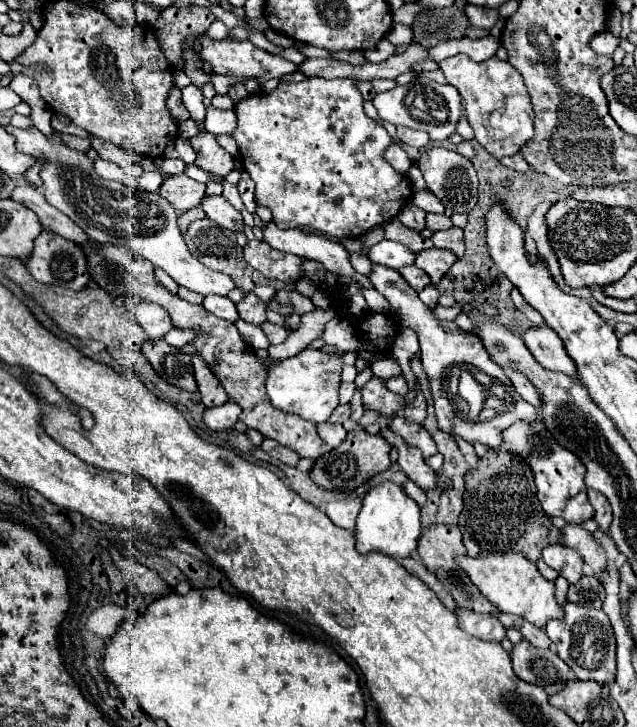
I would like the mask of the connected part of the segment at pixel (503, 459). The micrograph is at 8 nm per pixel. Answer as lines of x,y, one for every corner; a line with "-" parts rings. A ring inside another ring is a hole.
490,449
490,453
478,461
478,467
466,475
460,527
468,529
470,537
486,553
522,553
532,563
542,557
542,551
548,545
556,545
562,535
560,529
552,525
544,509
540,509
528,465
508,451
496,449

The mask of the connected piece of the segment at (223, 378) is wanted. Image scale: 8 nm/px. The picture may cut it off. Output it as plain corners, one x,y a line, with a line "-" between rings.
156,283
156,303
166,309
166,313
172,319
172,325
176,329
188,329
188,331
196,333
196,337
190,343
194,347
194,355
200,357
200,359
204,359
204,363
212,369
212,373
216,375
216,379
226,389
228,399
232,403
238,403
242,407
242,415
240,415
242,423
246,423
250,429
260,431
264,437
274,439
274,441
278,441
284,447
290,447
300,457
316,459
316,457
320,457
320,455
324,455
324,453
328,453
332,449
330,445
326,445
318,437
316,423
304,421
302,417
288,415
288,413
272,407
272,403
268,401
266,389
264,389
264,377
266,377
264,365
256,359
254,349
248,347
242,341
242,337
240,337
238,329
234,327
234,323
214,317
202,305
192,305
188,301
182,301
178,295
170,293
160,283

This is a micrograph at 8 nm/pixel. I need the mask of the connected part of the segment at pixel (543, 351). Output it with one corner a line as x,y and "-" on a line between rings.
546,325
530,327
524,333
524,343
530,349
532,357
536,357
536,361
540,365
544,365
544,369
560,371
572,379
578,379
576,363
568,357
564,343
550,327
546,327

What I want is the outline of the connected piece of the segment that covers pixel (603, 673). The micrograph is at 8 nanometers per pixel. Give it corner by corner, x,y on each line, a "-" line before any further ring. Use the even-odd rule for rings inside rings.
566,603
566,617
562,621
548,621
544,629
556,647
556,655
572,667
578,679
592,679
600,685
610,685
616,677
616,641
604,611

